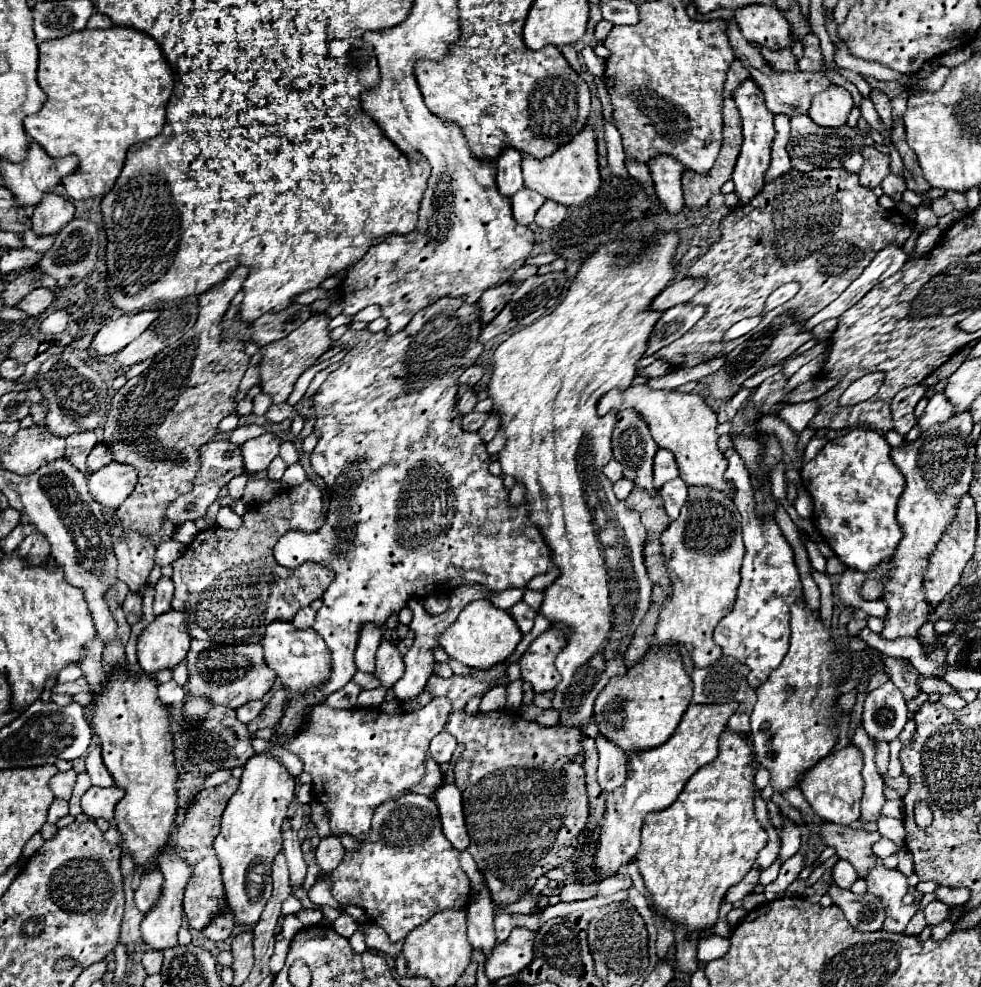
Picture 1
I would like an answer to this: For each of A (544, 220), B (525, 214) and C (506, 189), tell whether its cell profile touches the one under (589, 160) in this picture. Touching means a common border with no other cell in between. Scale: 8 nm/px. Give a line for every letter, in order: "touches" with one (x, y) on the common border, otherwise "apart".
A: touches (557, 202)
B: touches (536, 192)
C: touches (521, 171)

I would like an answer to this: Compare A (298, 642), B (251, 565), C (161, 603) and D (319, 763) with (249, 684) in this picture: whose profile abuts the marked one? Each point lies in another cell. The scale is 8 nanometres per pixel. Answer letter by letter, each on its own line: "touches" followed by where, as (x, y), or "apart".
A: touches (266, 663)
B: touches (224, 644)
C: apart
D: apart

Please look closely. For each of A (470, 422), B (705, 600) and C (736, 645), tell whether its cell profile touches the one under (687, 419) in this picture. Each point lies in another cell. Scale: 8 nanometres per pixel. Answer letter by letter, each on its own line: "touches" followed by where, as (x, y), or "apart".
A: apart
B: touches (713, 489)
C: touches (726, 477)

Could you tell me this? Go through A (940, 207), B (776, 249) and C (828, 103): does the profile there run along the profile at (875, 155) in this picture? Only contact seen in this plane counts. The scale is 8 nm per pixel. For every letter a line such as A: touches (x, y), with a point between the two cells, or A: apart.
A: apart
B: touches (861, 184)
C: apart

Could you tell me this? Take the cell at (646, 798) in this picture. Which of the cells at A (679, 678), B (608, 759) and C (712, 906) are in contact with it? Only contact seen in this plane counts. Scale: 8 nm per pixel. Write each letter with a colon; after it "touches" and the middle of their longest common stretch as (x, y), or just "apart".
A: touches (667, 740)
B: touches (625, 780)
C: touches (678, 793)

